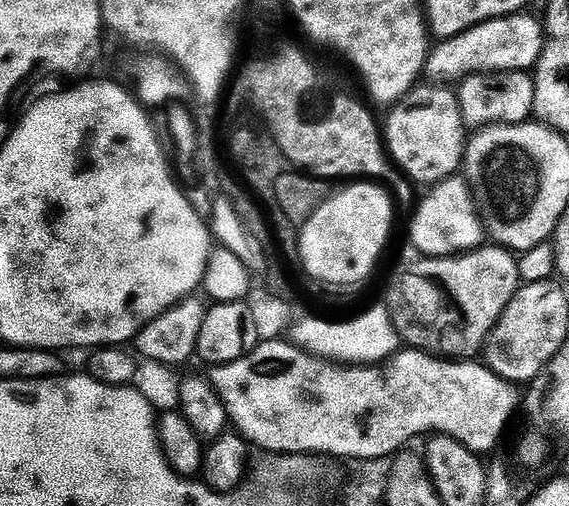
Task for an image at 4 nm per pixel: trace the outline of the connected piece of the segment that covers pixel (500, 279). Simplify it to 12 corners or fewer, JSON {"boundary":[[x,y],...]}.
{"boundary":[[500,245],[422,257],[469,316],[453,339],[482,349],[522,285],[517,258]]}

